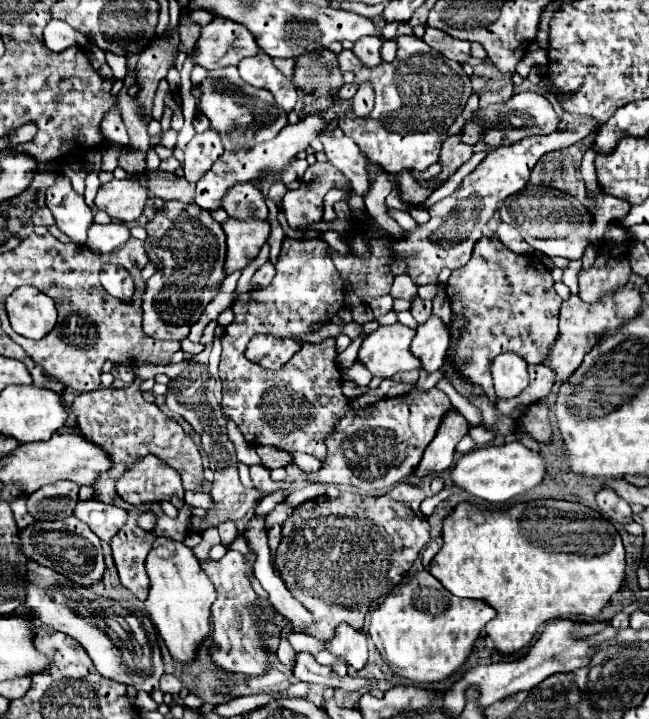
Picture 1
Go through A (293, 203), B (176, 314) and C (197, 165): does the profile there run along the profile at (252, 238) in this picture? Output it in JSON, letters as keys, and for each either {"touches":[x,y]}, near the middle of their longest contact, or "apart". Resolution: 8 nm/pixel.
{"A":"apart","B":{"touches":[225,249]},"C":"apart"}

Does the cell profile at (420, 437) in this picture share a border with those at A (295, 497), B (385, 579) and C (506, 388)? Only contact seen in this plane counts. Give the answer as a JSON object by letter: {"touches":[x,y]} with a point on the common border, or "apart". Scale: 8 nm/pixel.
{"A":{"touches":[310,481]},"B":{"touches":[392,486]},"C":"apart"}

